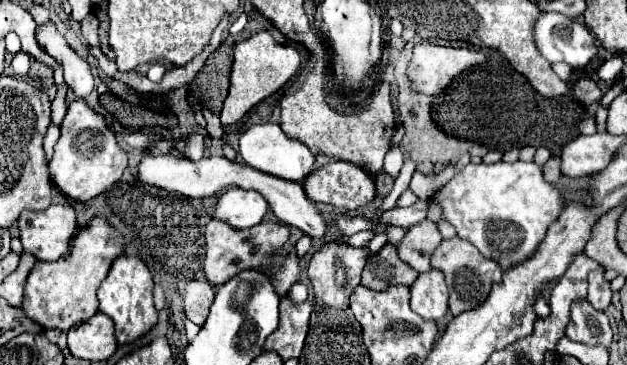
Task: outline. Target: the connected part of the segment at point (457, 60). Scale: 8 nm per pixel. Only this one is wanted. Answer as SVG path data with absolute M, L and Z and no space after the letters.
M422 43L414 47L414 57L408 73L416 91L426 95L440 95L458 75L484 63L486 55L480 51Z

